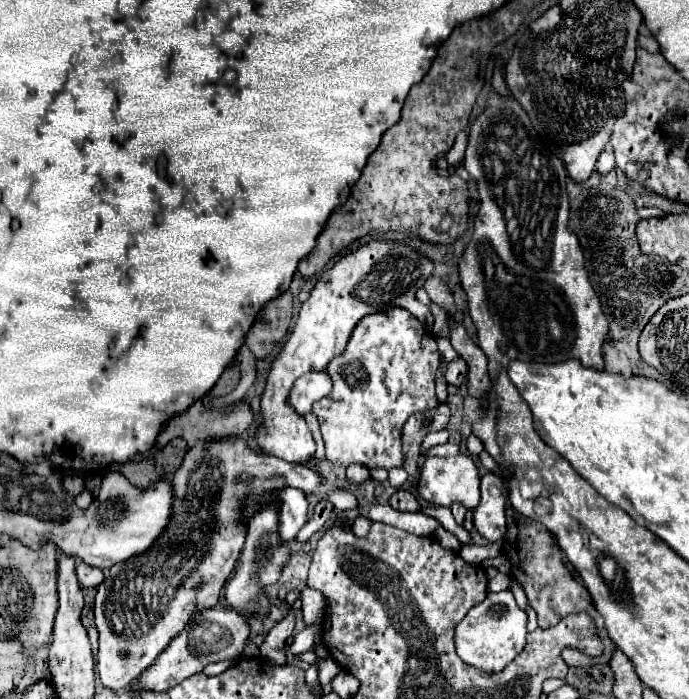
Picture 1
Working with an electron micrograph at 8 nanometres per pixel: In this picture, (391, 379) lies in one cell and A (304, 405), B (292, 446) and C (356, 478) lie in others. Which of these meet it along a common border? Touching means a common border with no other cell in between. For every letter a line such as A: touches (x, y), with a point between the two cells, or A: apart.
A: touches (331, 389)
B: touches (374, 313)
C: touches (359, 464)

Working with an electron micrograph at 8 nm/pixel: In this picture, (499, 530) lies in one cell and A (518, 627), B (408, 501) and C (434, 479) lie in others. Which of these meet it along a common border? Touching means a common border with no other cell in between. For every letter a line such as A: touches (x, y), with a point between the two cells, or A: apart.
A: apart
B: apart
C: touches (480, 491)

